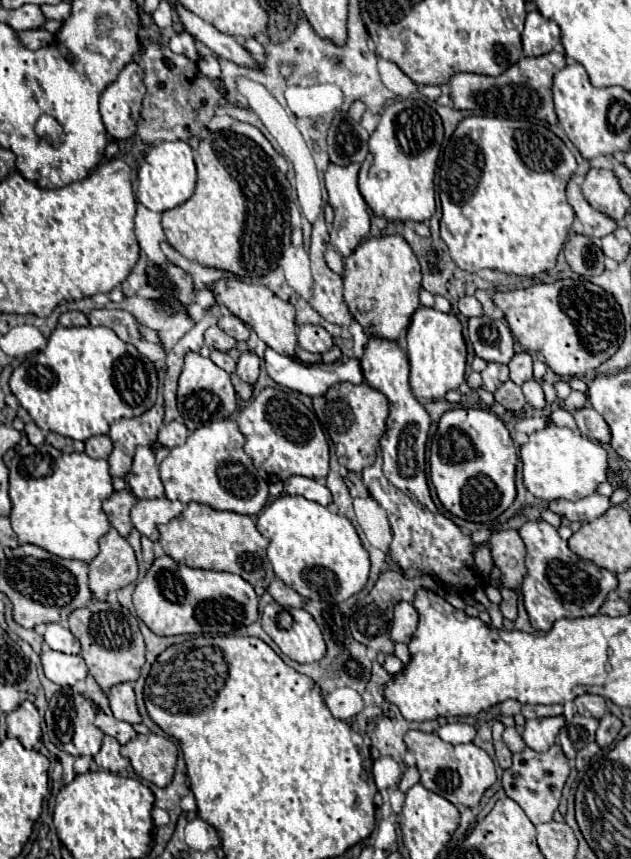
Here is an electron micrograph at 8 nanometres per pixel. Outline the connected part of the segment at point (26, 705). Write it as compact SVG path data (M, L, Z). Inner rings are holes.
M24 701L14 711L10 711L6 723L8 723L8 733L20 739L20 743L26 749L32 749L34 743L40 739L42 717L38 715L38 709L30 701Z

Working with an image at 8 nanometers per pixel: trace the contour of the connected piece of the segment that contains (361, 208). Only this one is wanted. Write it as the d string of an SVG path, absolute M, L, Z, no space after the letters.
M330 163L324 177L324 183L328 189L328 203L334 209L334 223L330 227L330 243L336 247L336 251L342 257L350 255L356 249L356 245L370 233L370 213L358 189L358 171L360 171L360 163L348 163L348 167L336 167L334 163Z

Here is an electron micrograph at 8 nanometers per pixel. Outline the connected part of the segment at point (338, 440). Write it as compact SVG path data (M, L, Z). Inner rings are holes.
M336 383L332 385L322 397L314 397L314 411L320 423L326 427L328 435L334 441L338 463L352 473L360 473L364 467L376 461L376 451L380 437L386 431L386 417L388 417L388 399L372 389L366 383Z

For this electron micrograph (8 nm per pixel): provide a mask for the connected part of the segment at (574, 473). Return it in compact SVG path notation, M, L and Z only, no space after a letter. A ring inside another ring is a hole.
M546 427L534 431L520 447L520 459L524 465L524 485L526 489L542 501L568 499L576 501L586 495L592 495L596 487L608 479L608 459L600 443L590 441L584 435L570 431L568 427Z

